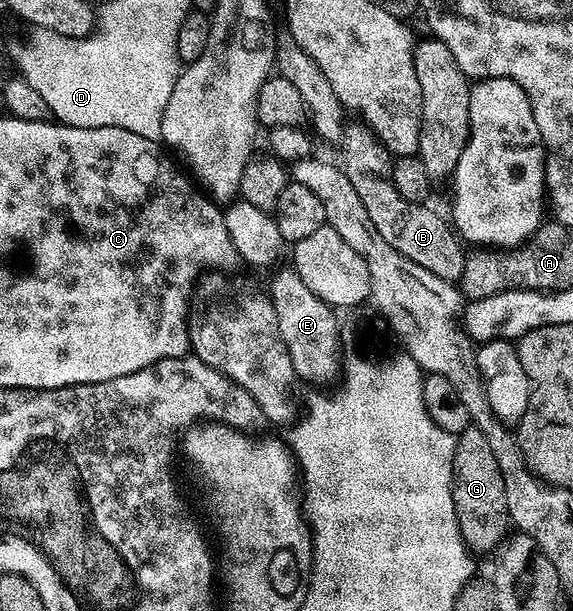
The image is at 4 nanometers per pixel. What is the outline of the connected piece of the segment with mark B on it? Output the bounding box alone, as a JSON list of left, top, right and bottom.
[342,122,466,281]

